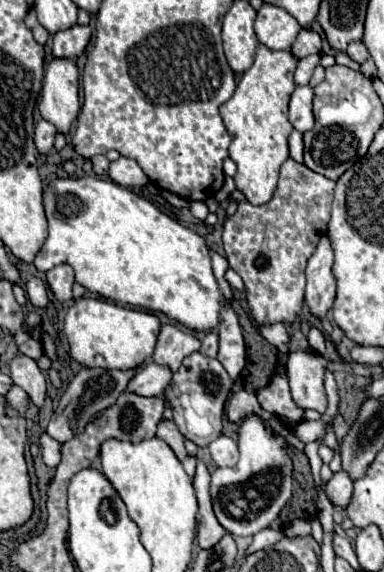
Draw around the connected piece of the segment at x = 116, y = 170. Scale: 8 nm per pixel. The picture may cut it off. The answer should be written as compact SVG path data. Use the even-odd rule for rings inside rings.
M125 156L111 162L109 178L121 186L145 186L149 182L149 178L139 168L139 164L131 158L125 158Z

